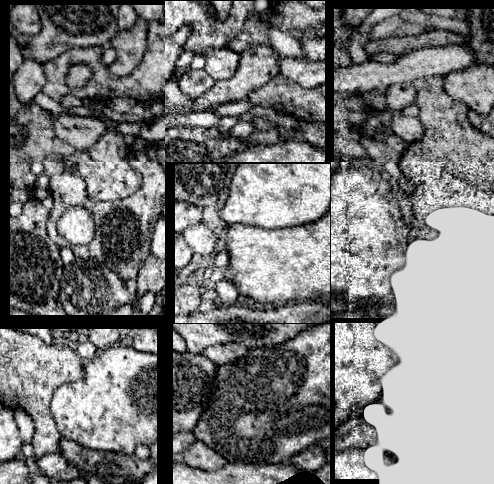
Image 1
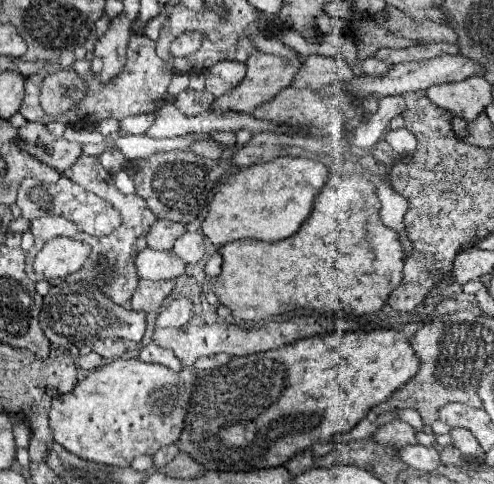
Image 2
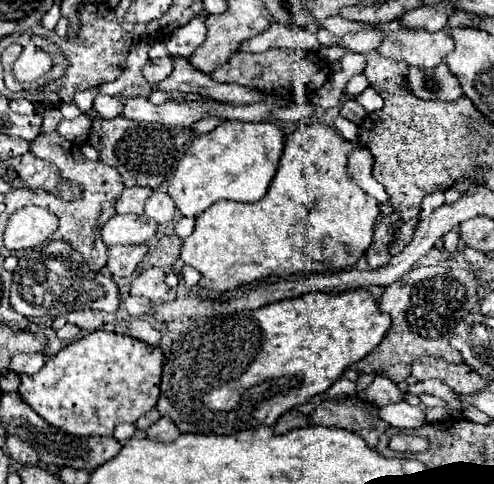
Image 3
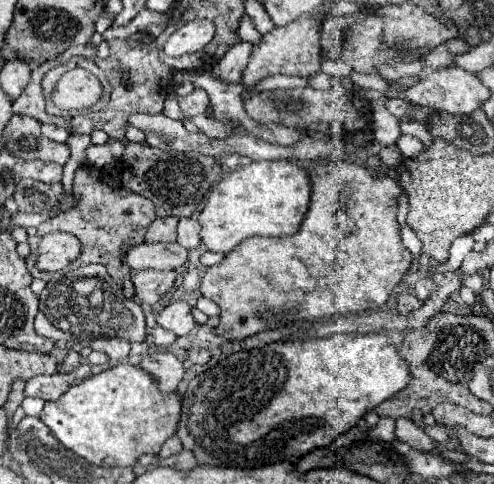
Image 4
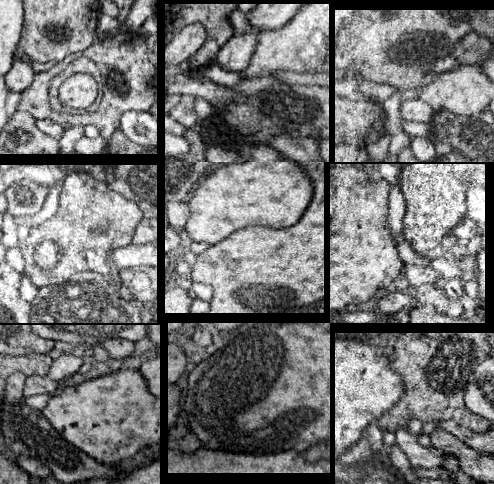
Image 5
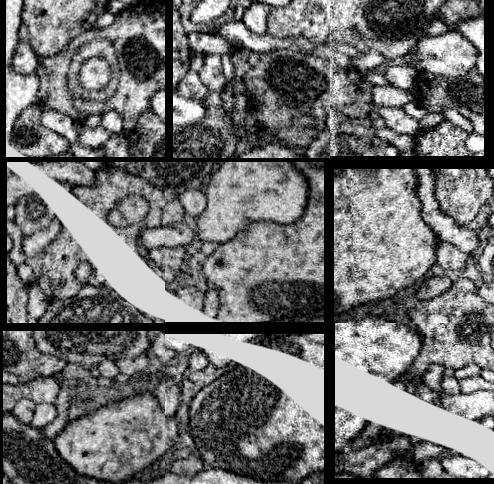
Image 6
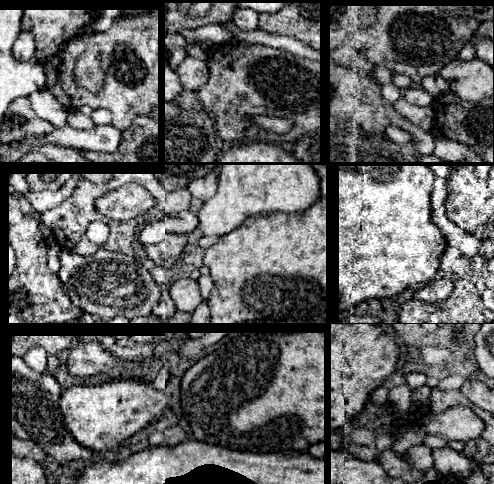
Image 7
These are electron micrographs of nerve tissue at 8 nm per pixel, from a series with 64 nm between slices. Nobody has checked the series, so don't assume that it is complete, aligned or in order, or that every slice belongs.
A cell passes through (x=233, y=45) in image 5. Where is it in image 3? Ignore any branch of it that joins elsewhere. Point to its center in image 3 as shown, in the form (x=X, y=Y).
(x=185, y=41)

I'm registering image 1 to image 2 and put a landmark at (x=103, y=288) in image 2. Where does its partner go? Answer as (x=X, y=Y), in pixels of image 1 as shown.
(x=116, y=257)

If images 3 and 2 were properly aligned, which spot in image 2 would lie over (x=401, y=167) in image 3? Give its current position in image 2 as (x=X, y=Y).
(x=433, y=212)

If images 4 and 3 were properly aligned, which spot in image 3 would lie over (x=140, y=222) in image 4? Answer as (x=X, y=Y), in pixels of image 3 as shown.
(x=109, y=192)

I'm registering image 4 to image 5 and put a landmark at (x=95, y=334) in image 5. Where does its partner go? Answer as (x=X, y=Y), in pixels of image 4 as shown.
(x=98, y=331)

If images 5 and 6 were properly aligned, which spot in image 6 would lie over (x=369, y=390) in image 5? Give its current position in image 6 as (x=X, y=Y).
(x=396, y=348)

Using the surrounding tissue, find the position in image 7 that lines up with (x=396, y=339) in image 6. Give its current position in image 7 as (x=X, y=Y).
(x=377, y=350)

